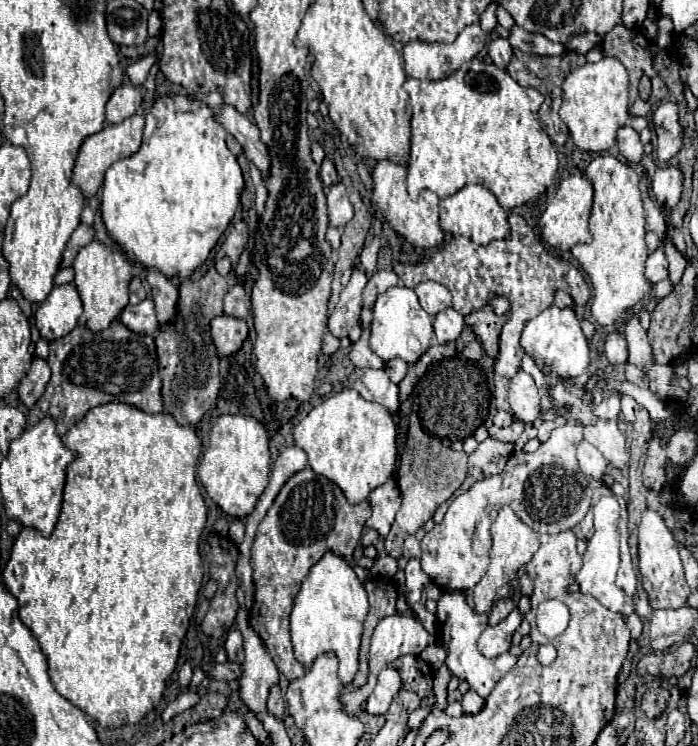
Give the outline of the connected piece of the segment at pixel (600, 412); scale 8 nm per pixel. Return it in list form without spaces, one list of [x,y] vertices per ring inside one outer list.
[[[612,393],[602,399],[602,403],[596,407],[596,415],[604,419],[616,419],[620,415],[620,395]]]

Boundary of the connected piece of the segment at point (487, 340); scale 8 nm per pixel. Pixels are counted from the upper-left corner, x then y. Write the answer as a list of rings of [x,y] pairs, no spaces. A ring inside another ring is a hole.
[[[486,303],[478,311],[466,315],[464,321],[466,321],[466,325],[470,325],[474,329],[476,337],[480,339],[480,343],[486,351],[486,355],[496,359],[496,355],[498,355],[498,337],[500,337],[502,325],[508,321],[508,315],[496,315],[492,311],[490,303]]]

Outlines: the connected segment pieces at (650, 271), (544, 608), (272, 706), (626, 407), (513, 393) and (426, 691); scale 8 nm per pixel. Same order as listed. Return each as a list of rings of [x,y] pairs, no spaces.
[[[658,247],[648,259],[646,259],[646,271],[644,271],[646,279],[650,283],[658,283],[662,279],[668,277],[668,259],[662,251],[662,247]]]
[[[552,599],[552,601],[546,601],[538,607],[536,619],[538,619],[538,629],[542,635],[556,637],[568,627],[570,613],[568,613],[568,607],[564,603]]]
[[[272,685],[270,693],[268,693],[268,703],[266,703],[266,711],[274,717],[282,717],[284,715],[284,699],[280,693],[280,685]]]
[[[626,395],[622,397],[622,417],[626,423],[634,423],[638,409],[640,409],[640,405],[632,397],[626,397]]]
[[[522,369],[510,381],[508,401],[514,411],[514,417],[524,423],[532,423],[540,413],[540,391],[534,379]]]
[[[404,655],[404,657],[398,657],[392,665],[398,669],[404,689],[418,693],[422,699],[434,695],[432,693],[432,669],[420,657]]]

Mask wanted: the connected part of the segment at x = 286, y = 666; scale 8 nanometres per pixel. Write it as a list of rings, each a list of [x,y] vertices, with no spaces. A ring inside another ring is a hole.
[[[306,467],[284,483],[266,517],[258,525],[250,559],[256,591],[248,621],[264,641],[278,671],[288,679],[298,679],[304,675],[304,667],[296,661],[290,643],[290,611],[296,593],[300,591],[310,567],[326,551],[334,551],[336,555],[352,559],[370,511],[368,499],[358,505],[350,505],[336,483],[316,475],[310,467]]]

